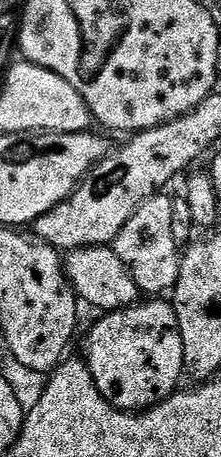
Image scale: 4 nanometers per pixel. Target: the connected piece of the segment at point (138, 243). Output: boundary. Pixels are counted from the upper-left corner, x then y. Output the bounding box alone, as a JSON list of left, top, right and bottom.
[113,193,182,297]

